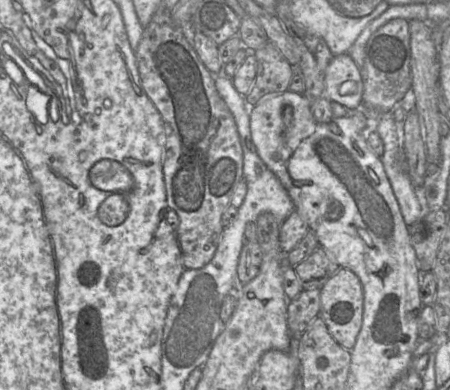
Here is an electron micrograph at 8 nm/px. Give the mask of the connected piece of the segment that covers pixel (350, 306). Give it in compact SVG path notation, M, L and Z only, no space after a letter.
M340 268L320 289L319 317L325 323L334 340L346 350L356 343L362 326L364 308L363 287L358 276L349 269Z

